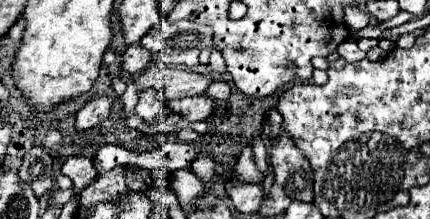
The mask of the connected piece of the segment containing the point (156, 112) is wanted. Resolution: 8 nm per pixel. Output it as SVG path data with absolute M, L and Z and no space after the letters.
M147 88L139 94L139 102L135 106L135 114L143 118L145 122L160 122L163 116L169 114L170 110L166 107L163 100L159 100L159 94L153 88Z

